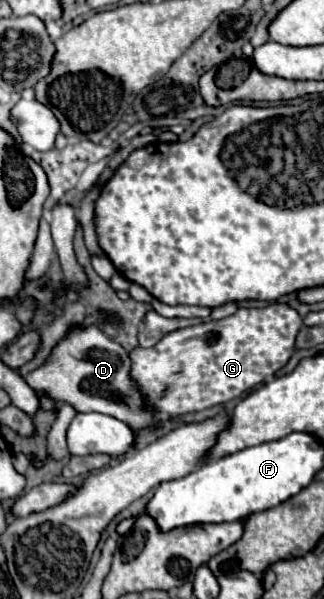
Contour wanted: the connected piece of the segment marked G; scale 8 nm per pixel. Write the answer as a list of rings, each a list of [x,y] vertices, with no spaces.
[[[271,303],[267,307],[253,307],[253,309],[237,309],[237,313],[231,317],[173,331],[149,349],[135,347],[131,351],[131,361],[133,361],[131,371],[133,371],[133,377],[137,379],[137,385],[147,395],[149,403],[155,409],[159,409],[161,415],[179,417],[191,411],[201,411],[243,395],[245,391],[253,389],[255,385],[271,377],[275,371],[279,371],[295,351],[293,343],[295,343],[295,335],[301,329],[301,323],[303,323],[301,315],[287,303]]]

